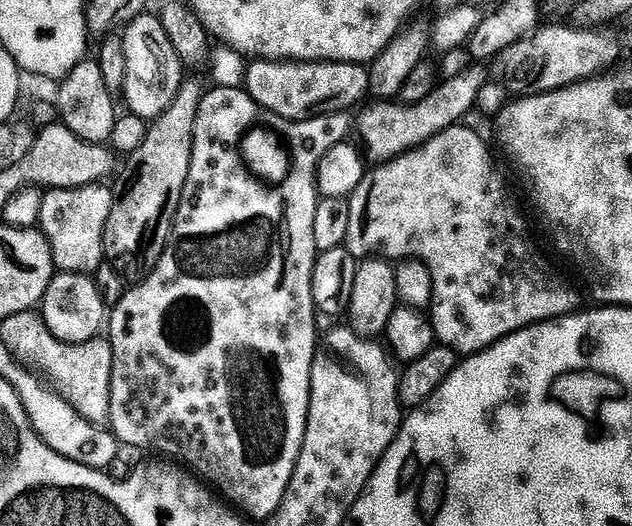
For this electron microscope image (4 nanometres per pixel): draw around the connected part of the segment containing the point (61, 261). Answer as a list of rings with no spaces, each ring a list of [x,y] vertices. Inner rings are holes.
[[[92,183],[78,189],[52,188],[41,197],[38,226],[51,245],[53,265],[61,273],[81,273],[96,270],[101,265],[105,257],[105,226],[115,198],[115,193],[107,186]]]

